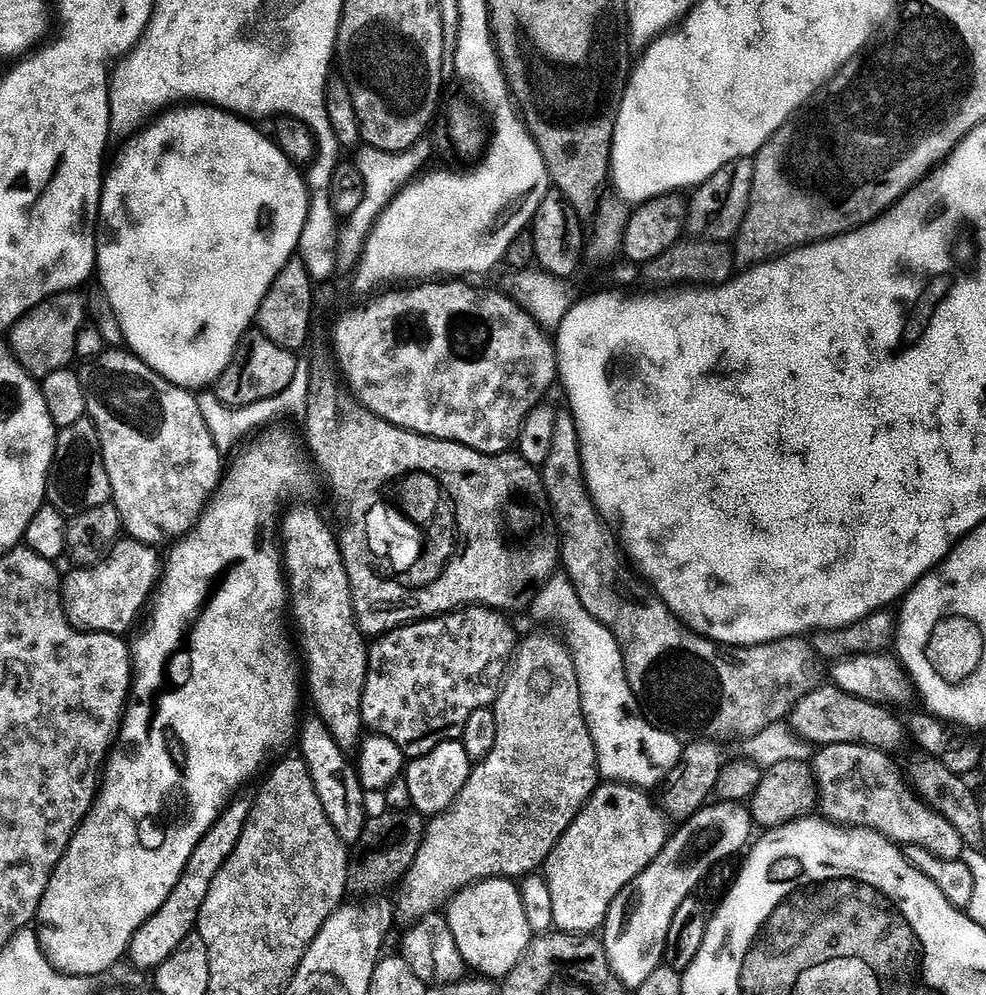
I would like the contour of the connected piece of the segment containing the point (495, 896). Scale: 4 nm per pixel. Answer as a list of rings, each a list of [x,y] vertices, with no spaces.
[[[508,878],[479,880],[463,888],[447,905],[446,919],[465,965],[484,978],[509,976],[534,939],[526,912],[522,910],[520,889]]]

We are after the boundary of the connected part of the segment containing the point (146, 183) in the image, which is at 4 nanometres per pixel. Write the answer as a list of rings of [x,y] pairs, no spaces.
[[[180,106],[175,110],[168,110],[163,113],[159,118],[153,119],[143,130],[136,133],[131,137],[130,142],[120,152],[120,157],[116,160],[116,165],[107,169],[104,177],[104,189],[100,195],[100,218],[98,221],[98,231],[96,233],[96,271],[95,275],[100,276],[100,288],[108,305],[114,310],[114,314],[120,323],[120,329],[124,335],[124,344],[130,351],[139,358],[142,362],[146,362],[146,366],[150,366],[150,370],[154,370],[160,376],[166,377],[171,384],[179,388],[187,388],[189,390],[208,390],[215,385],[219,380],[220,375],[226,370],[226,366],[230,366],[234,358],[238,346],[242,342],[244,335],[250,331],[253,325],[256,324],[256,315],[260,313],[262,302],[266,298],[266,294],[270,290],[270,286],[274,282],[274,278],[278,278],[278,274],[286,265],[289,260],[297,255],[300,247],[300,239],[302,238],[302,230],[306,226],[306,214],[308,213],[308,205],[310,203],[310,188],[306,183],[305,177],[302,175],[301,169],[292,161],[286,158],[283,150],[276,145],[275,139],[271,135],[263,136],[256,128],[255,123],[249,122],[247,119],[234,116],[231,112],[223,112],[221,108],[213,108],[211,106]]]

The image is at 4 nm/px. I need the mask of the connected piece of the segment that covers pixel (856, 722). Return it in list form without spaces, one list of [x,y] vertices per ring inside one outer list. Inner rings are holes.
[[[821,686],[796,704],[790,717],[790,727],[797,736],[813,746],[864,744],[879,752],[897,754],[903,750],[908,736],[904,733],[903,722],[892,712],[895,711],[889,710],[884,704],[875,704],[854,694],[846,694],[835,686]]]

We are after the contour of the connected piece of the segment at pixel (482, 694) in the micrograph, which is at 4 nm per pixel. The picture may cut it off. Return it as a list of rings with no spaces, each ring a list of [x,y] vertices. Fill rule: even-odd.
[[[468,606],[463,610],[448,610],[445,616],[434,616],[413,623],[404,623],[392,632],[387,632],[371,641],[368,650],[366,686],[362,694],[362,718],[364,719],[364,727],[369,733],[390,738],[390,742],[394,742],[399,746],[414,742],[414,740],[422,740],[422,738],[426,738],[430,734],[430,751],[434,750],[440,743],[459,741],[463,734],[463,728],[470,719],[470,714],[473,714],[479,708],[484,708],[484,702],[490,702],[490,698],[496,698],[500,695],[501,687],[506,679],[506,673],[510,668],[510,661],[518,648],[516,632],[512,629],[511,622],[504,617],[507,615],[503,611],[483,606]]]

